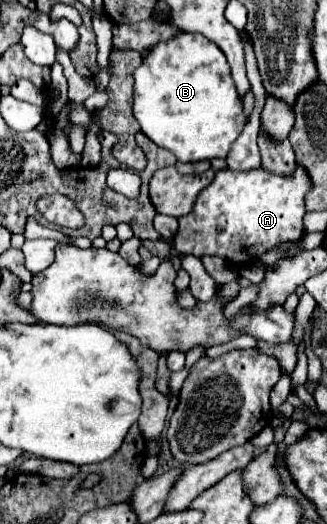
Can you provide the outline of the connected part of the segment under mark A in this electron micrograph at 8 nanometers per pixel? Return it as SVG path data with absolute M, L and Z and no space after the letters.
M298 165L292 177L272 175L264 169L256 171L216 171L214 181L198 195L194 211L178 219L180 227L174 235L174 249L196 257L216 255L240 267L256 261L274 245L298 239L304 233L300 225L306 209L304 195L310 191L310 177Z

